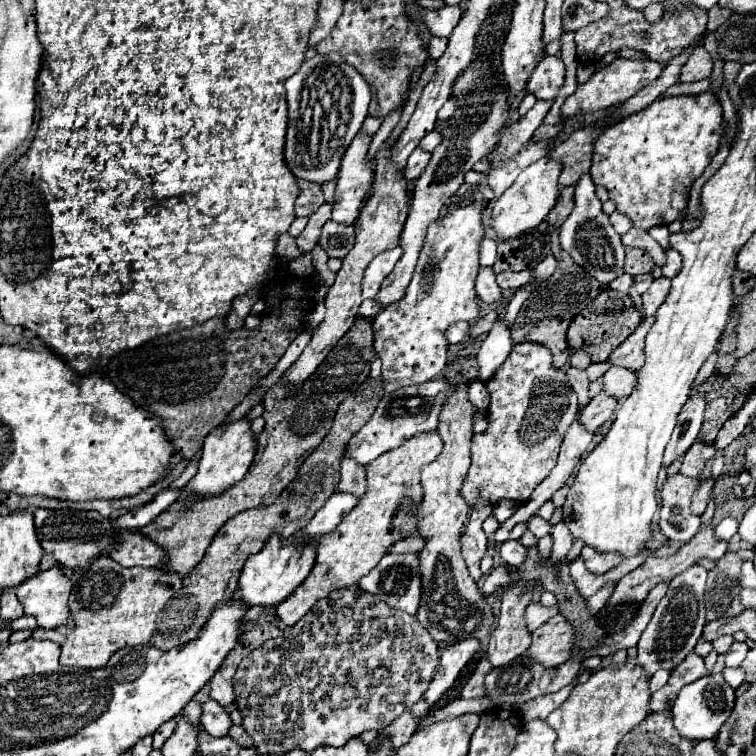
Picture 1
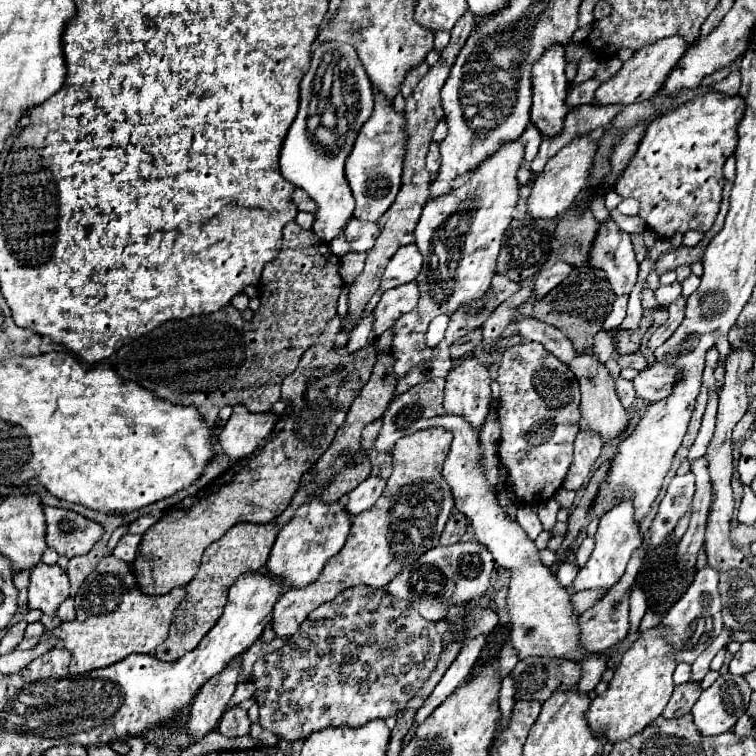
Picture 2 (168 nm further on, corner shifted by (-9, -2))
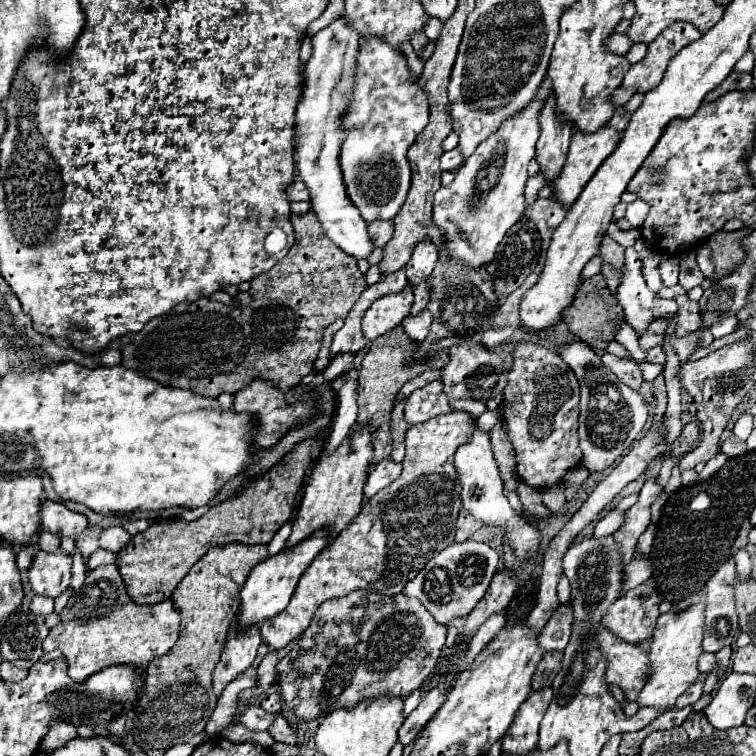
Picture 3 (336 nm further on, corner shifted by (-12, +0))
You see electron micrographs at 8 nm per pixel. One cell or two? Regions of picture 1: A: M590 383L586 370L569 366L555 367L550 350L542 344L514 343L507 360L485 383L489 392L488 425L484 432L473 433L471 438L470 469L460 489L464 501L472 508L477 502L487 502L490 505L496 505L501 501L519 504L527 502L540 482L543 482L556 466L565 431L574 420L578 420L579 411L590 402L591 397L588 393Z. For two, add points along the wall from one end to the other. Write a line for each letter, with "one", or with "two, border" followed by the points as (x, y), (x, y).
A: two, border (565, 368), (565, 377), (576, 395), (580, 409)

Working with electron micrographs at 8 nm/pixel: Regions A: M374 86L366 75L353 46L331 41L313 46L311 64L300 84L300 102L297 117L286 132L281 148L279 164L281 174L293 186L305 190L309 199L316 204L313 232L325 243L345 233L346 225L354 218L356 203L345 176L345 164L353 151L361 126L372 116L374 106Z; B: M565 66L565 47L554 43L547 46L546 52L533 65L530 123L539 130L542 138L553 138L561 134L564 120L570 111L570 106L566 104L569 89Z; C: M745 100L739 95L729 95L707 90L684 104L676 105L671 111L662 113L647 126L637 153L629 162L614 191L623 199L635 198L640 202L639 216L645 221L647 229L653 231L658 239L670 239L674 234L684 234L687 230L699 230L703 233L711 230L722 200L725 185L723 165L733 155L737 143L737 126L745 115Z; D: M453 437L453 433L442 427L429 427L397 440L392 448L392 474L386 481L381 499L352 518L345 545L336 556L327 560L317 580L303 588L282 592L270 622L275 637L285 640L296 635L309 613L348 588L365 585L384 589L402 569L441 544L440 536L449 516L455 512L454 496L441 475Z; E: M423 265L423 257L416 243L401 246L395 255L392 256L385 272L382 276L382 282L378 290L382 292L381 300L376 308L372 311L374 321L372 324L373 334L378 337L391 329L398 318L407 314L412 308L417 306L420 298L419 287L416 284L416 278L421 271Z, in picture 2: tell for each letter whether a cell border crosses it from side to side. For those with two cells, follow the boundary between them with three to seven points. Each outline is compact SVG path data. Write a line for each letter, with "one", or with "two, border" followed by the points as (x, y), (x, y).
A: one
B: one
C: one
D: one
E: two, border (415, 281), (408, 281), (404, 284), (390, 287), (383, 293)

